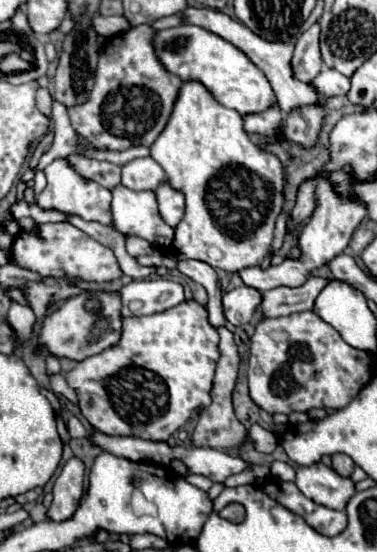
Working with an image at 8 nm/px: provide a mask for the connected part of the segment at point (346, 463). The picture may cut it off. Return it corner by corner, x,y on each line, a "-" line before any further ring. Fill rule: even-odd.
334,454
334,456
332,456
332,468
334,468
340,476
348,476
348,478
350,478
350,474
352,474
352,470
354,470
354,462
352,462
352,458
346,456
346,454

